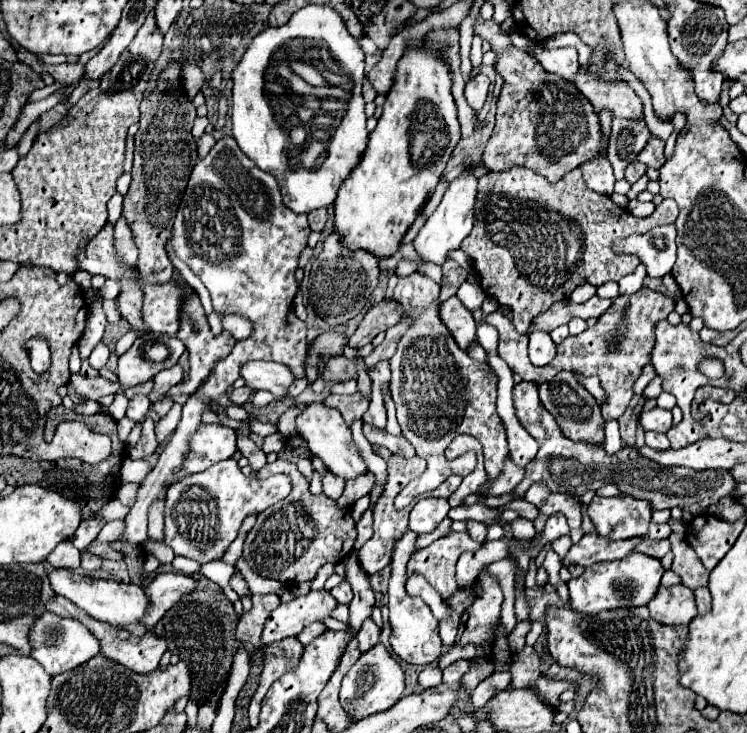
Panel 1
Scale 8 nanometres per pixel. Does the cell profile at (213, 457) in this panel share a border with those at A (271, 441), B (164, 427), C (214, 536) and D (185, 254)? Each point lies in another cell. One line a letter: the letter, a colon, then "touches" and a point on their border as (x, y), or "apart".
A: apart
B: apart
C: touches (202, 470)
D: touches (189, 453)

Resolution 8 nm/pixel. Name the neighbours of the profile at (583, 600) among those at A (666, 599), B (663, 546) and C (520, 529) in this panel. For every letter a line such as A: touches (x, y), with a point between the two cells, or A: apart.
A: touches (654, 596)
B: touches (646, 554)
C: apart

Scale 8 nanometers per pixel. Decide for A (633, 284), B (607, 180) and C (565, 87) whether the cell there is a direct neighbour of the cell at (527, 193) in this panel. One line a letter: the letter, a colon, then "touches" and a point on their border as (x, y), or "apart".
A: touches (629, 273)
B: touches (588, 186)
C: touches (534, 171)

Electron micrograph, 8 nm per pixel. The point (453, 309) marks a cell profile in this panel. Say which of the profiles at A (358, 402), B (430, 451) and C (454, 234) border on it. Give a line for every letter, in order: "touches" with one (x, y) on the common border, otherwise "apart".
A: apart
B: touches (447, 329)
C: apart

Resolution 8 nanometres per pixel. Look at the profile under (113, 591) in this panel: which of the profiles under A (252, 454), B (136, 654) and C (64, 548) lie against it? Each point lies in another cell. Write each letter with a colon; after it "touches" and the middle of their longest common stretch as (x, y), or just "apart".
A: apart
B: touches (89, 614)
C: touches (67, 568)

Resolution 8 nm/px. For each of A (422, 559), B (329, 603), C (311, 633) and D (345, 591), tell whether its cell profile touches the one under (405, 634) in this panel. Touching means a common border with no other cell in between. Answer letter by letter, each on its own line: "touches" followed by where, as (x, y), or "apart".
A: touches (406, 565)
B: apart
C: apart
D: apart

